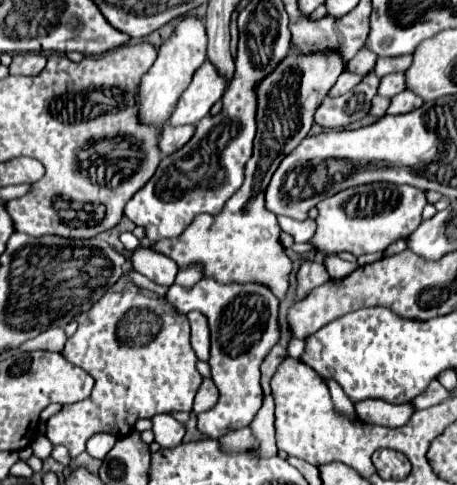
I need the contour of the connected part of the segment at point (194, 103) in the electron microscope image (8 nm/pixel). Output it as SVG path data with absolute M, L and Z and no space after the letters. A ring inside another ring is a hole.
M206 61L196 71L192 83L184 91L184 95L180 97L180 103L174 109L168 123L172 127L196 125L202 117L208 115L212 105L224 95L224 87L226 87L224 79L216 73L214 65Z

